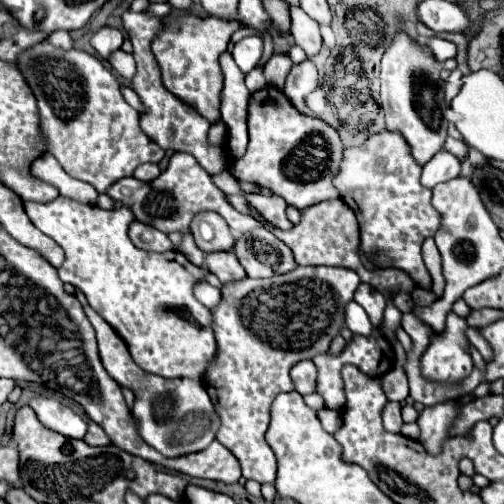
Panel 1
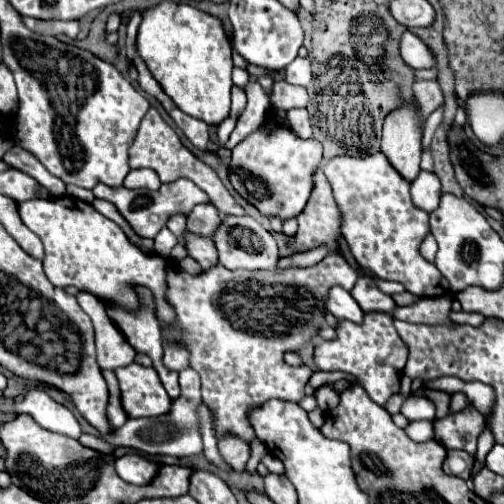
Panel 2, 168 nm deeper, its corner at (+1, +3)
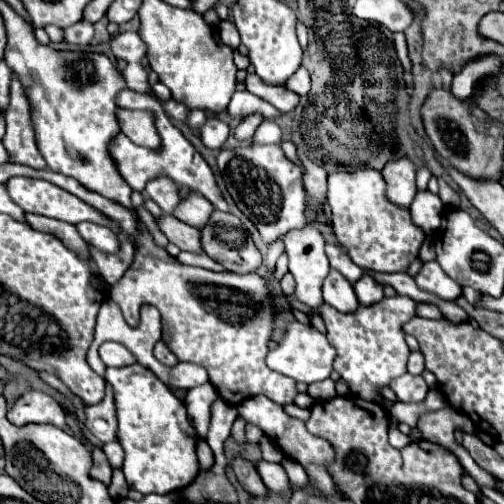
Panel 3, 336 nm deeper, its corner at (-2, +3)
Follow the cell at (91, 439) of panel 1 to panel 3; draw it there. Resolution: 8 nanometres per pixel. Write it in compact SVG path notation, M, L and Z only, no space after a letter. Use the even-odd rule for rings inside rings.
M92 447L92 457L94 457L94 467L92 467L92 477L100 479L102 483L110 483L112 477L112 467L108 465L108 457L100 447Z

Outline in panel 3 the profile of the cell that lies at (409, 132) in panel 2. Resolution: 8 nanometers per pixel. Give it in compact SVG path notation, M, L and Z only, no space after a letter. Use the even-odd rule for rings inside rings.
M394 157L384 165L382 175L388 183L388 199L396 205L410 207L416 195L416 165L408 157Z

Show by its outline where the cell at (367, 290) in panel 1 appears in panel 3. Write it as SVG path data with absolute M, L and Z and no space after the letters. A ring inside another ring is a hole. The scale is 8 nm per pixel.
M364 273L362 279L354 283L354 291L356 291L360 305L372 305L372 303L378 303L384 299L382 285L376 283L368 273Z

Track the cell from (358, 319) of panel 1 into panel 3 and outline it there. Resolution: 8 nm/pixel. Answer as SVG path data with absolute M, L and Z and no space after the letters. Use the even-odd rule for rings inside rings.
M334 269L326 277L322 285L322 293L324 293L324 303L328 303L340 313L354 313L360 307L352 285Z

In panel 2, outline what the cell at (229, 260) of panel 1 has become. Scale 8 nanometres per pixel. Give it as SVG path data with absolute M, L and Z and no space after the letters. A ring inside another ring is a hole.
M185 231L185 249L203 269L217 265L217 249L213 249L213 241L209 237Z

